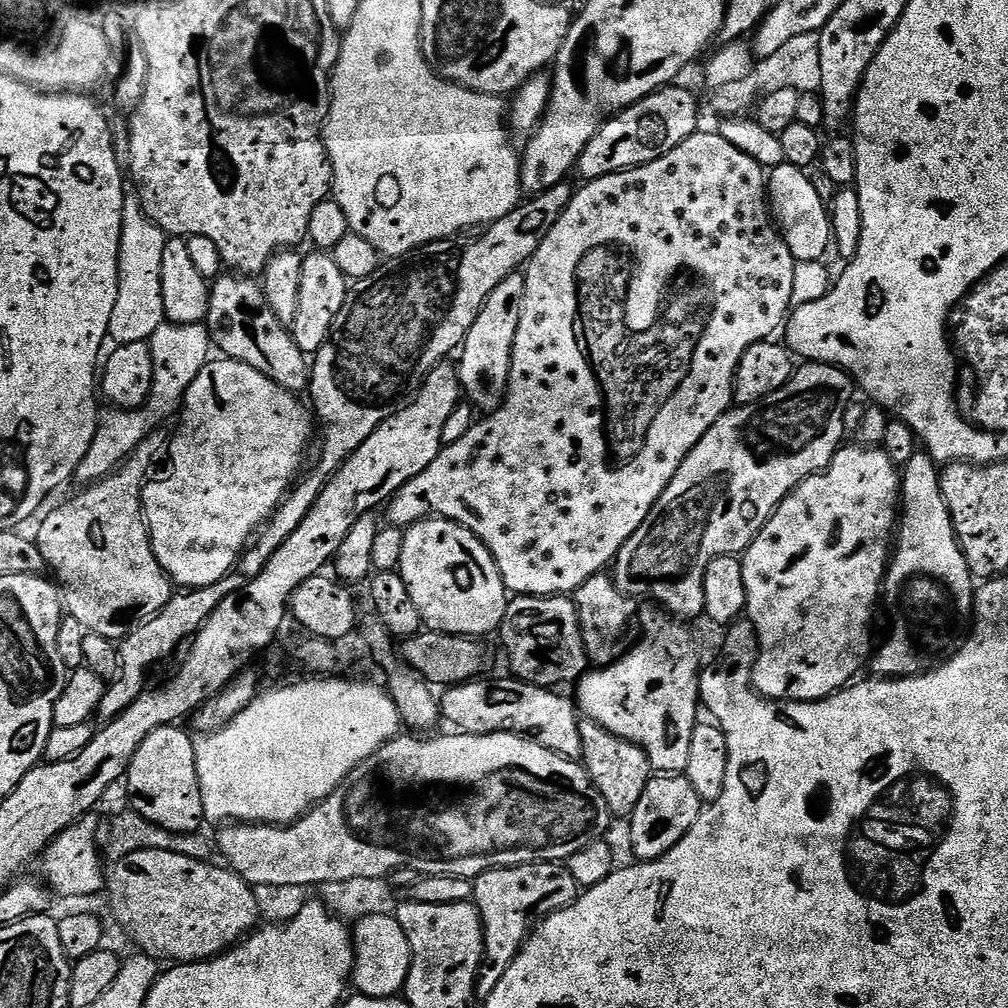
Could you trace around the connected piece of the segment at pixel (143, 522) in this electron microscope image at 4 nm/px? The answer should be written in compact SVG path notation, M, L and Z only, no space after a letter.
M164 430L155 431L112 475L85 487L81 496L54 509L45 518L40 536L35 537L47 567L56 571L55 579L66 589L67 611L78 618L78 622L82 622L85 630L105 636L113 642L123 640L138 625L156 616L172 601L174 595L173 581L160 565L152 548L152 534L148 531L148 518L144 515L144 488L150 483L151 472L163 460L165 463L169 452L170 436Z

